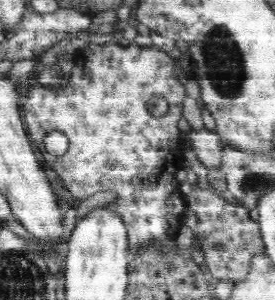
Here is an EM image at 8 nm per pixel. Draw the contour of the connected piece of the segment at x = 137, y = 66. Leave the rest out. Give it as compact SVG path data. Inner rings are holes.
M92 44L92 46L87 45L74 52L74 61L75 65L69 75L68 84L63 89L58 88L58 90L56 90L55 88L44 87L35 81L32 82L30 92L26 92L26 100L22 100L22 111L24 111L24 117L26 117L29 136L30 139L34 141L36 148L41 151L44 163L50 165L50 169L56 172L59 180L62 180L64 187L72 193L71 204L78 204L78 202L88 198L88 196L96 194L96 192L104 192L106 190L116 192L116 200L112 203L114 203L116 211L120 211L123 222L125 222L130 241L129 253L130 256L133 257L134 252L140 250L138 244L148 242L148 240L170 240L172 236L176 236L176 232L179 232L179 229L183 225L183 217L186 214L184 208L186 208L187 204L184 194L182 194L182 192L185 192L185 188L180 184L178 184L180 188L174 186L176 182L176 172L182 167L182 153L185 147L182 134L180 134L180 128L178 128L178 120L180 116L182 116L182 104L188 98L185 86L178 81L181 65L170 57L170 55L166 54L166 52L162 51L162 49L158 49L154 46L141 47L139 45L136 46L136 44L130 44L130 46L126 46L126 48L120 46L120 44L104 44L104 50L102 50L98 44ZM152 96L162 96L164 100L167 100L169 108L164 116L154 118L150 111L148 111L146 105ZM54 131L63 132L68 137L68 150L66 154L62 156L52 156L52 154L48 154L44 151L44 141L42 140L44 140L46 134Z

